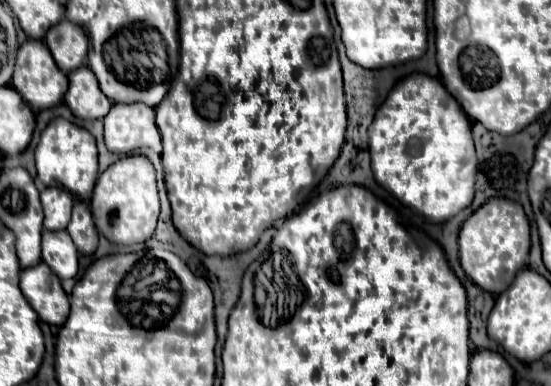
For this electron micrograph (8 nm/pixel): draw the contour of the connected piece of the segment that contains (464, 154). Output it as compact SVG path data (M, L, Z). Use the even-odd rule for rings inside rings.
M419 73L419 77L413 77L413 81L403 79L391 89L389 97L383 101L383 105L375 113L373 123L369 125L369 153L377 183L389 189L401 203L419 211L435 223L449 221L459 211L469 207L475 197L475 175L479 159L471 135L471 121L463 111L457 111L457 107L459 103L455 103L441 81Z

